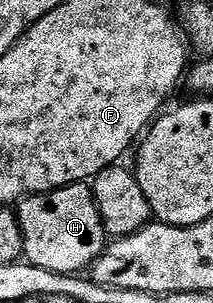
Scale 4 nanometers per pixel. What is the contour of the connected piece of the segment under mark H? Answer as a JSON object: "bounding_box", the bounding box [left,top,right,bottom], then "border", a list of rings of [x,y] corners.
{"bounding_box":[17,183,109,276],"border":[[[74,183],[45,195],[29,195],[18,204],[17,214],[23,234],[26,262],[58,275],[74,276],[99,260],[109,243],[101,221],[94,190],[87,183]]]}

